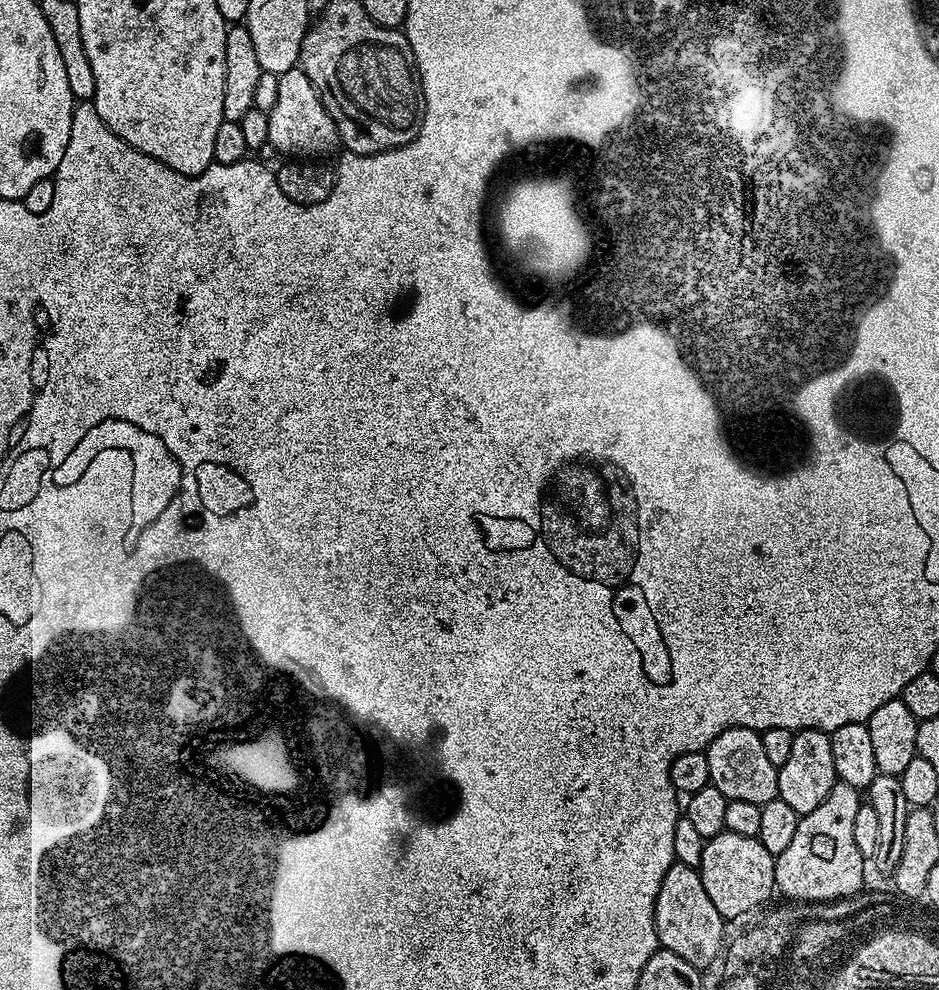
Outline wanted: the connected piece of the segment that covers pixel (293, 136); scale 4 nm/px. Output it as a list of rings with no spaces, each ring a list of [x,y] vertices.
[[[295,67],[278,77],[278,96],[274,108],[268,113],[270,118],[267,135],[270,148],[274,148],[298,160],[320,160],[339,147],[337,124],[330,118],[329,112],[314,90],[313,84],[306,78],[303,69]]]

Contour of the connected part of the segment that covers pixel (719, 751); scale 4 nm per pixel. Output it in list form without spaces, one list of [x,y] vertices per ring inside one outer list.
[[[749,728],[722,730],[706,749],[710,764],[710,783],[722,790],[725,798],[738,802],[765,804],[778,797],[778,769],[762,747],[760,733]]]

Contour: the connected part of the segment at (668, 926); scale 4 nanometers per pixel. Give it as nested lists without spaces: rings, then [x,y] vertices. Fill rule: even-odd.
[[[673,862],[670,870],[666,870],[654,906],[654,922],[660,948],[678,954],[678,958],[686,958],[698,970],[704,970],[716,955],[721,955],[726,921],[718,914],[714,902],[710,902],[710,894],[706,894],[706,886],[702,886],[702,878],[695,868]]]

